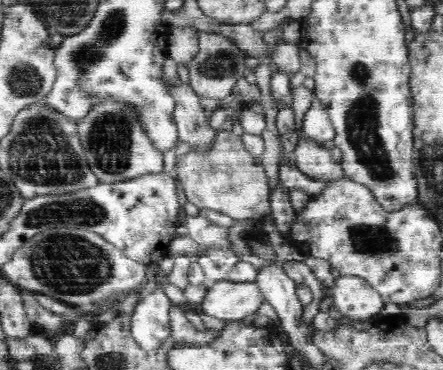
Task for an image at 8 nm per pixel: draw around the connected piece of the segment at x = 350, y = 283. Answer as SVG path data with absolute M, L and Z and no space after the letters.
M340 275L334 279L336 285L331 289L331 298L335 309L342 313L345 319L350 321L372 321L372 317L382 316L384 311L385 301L366 280L358 276Z

